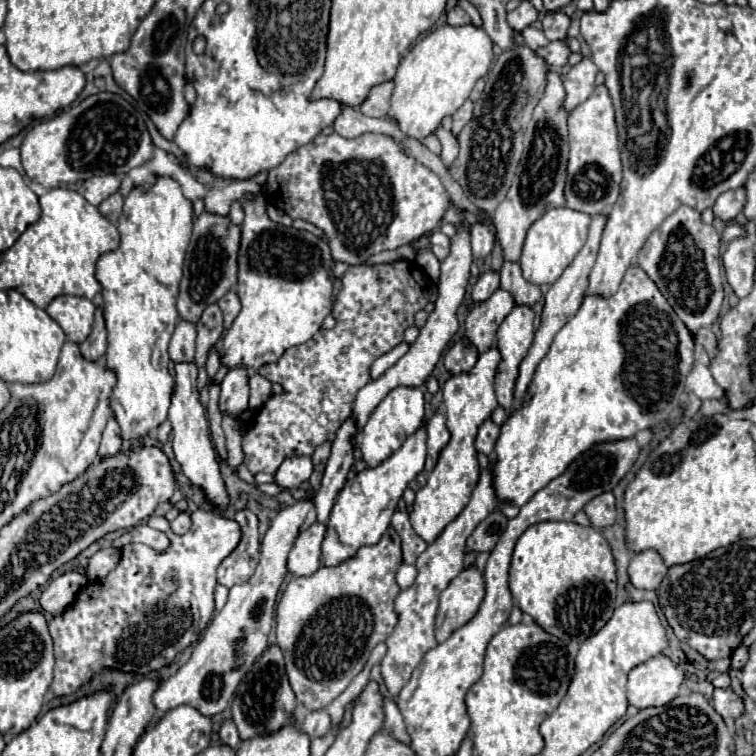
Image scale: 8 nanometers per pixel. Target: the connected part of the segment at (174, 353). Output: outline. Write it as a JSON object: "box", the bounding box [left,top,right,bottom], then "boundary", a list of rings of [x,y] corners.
{"box":[170,322,196,362],"boundary":[[[178,322],[170,340],[170,360],[172,362],[194,362],[196,344],[196,326],[190,322]]]}

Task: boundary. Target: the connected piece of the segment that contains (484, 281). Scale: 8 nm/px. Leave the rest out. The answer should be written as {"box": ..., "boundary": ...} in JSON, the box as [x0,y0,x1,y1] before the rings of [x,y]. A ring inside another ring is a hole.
{"box":[472,272,500,304],"boundary":[[[486,272],[486,274],[480,274],[478,282],[474,284],[472,288],[472,302],[474,304],[480,304],[484,302],[486,298],[490,298],[496,290],[500,288],[500,276],[496,272]]]}

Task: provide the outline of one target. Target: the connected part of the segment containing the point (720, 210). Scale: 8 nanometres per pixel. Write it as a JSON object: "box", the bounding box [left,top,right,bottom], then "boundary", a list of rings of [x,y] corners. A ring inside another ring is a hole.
{"box":[714,188,746,222],"boundary":[[[738,188],[738,190],[728,190],[726,194],[720,194],[716,204],[714,204],[714,214],[718,218],[722,218],[724,222],[730,222],[734,220],[740,212],[742,212],[742,206],[746,202],[746,196],[744,196],[744,188]]]}

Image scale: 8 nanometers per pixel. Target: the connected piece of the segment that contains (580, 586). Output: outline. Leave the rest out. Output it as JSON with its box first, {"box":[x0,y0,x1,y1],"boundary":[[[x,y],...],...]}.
{"box":[508,522,616,644],"boundary":[[[540,522],[530,526],[516,542],[508,582],[520,610],[530,614],[542,630],[564,642],[574,640],[582,644],[612,618],[616,608],[616,564],[612,550],[598,530],[576,522]]]}

